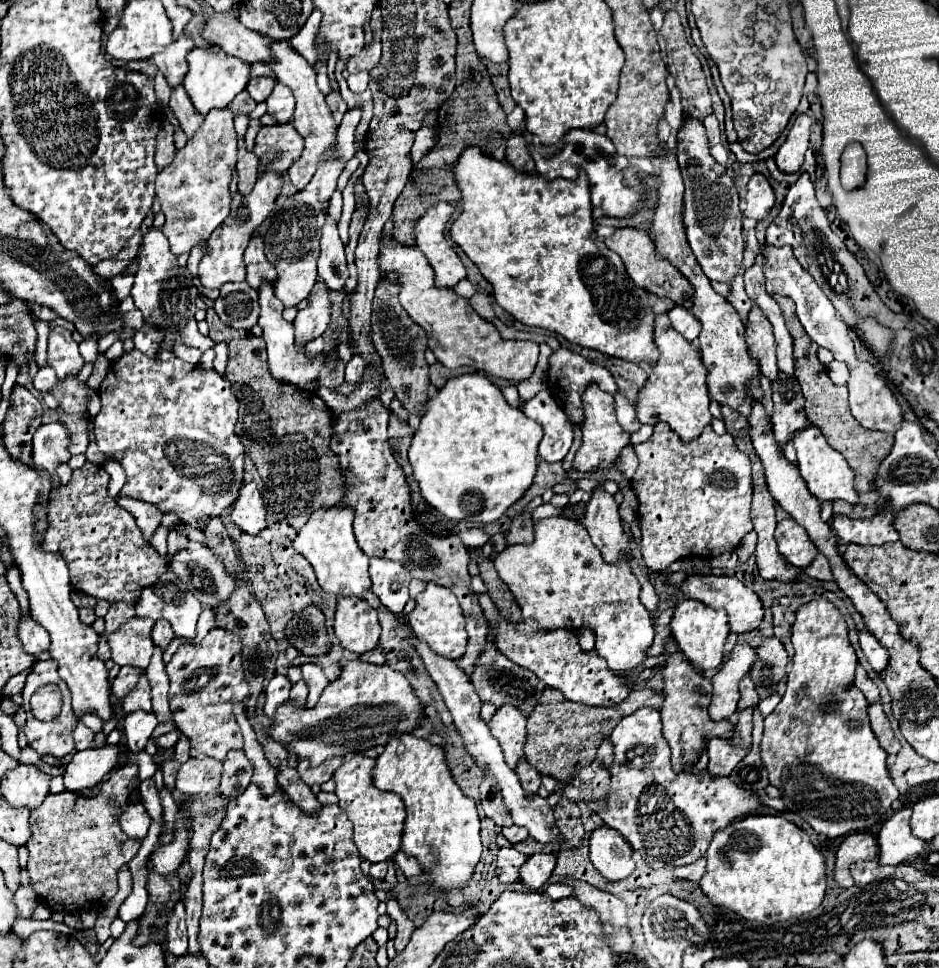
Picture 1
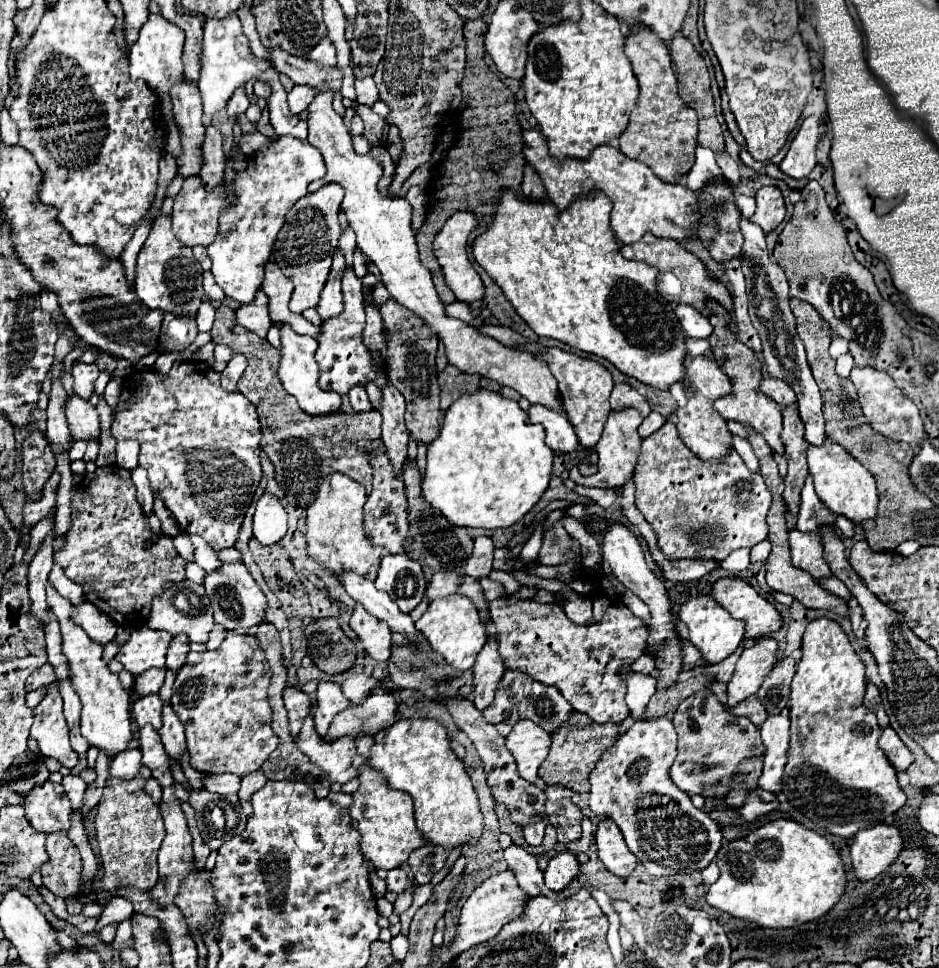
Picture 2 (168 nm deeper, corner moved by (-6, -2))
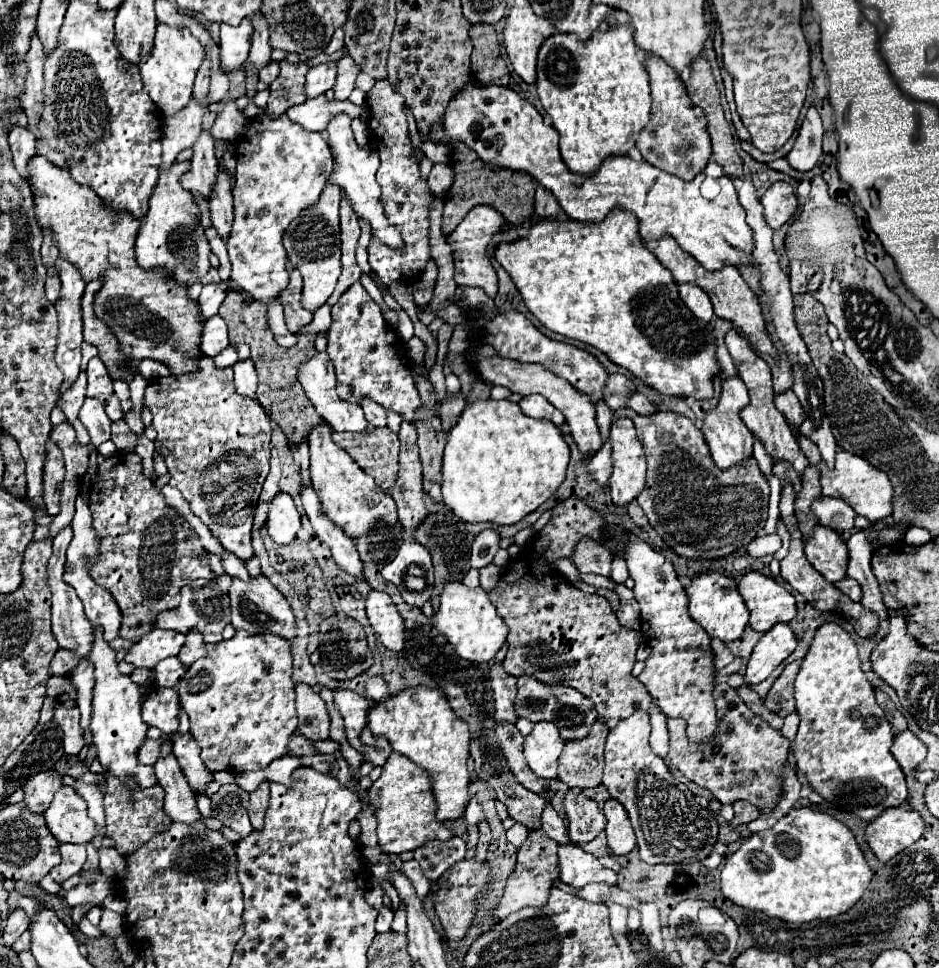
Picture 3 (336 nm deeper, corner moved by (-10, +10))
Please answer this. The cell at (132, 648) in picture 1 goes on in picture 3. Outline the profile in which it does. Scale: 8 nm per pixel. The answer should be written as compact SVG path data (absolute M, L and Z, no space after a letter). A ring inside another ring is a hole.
M151 629L147 635L143 635L137 643L131 645L131 649L125 655L125 661L133 663L135 667L153 669L157 661L165 657L173 657L183 647L185 635L177 631L165 631L165 629Z

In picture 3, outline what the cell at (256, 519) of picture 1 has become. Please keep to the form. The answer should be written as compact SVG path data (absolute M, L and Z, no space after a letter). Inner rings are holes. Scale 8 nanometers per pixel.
M277 493L273 497L265 525L275 543L287 545L295 539L295 533L301 527L301 519L299 519L299 511L297 511L291 495Z

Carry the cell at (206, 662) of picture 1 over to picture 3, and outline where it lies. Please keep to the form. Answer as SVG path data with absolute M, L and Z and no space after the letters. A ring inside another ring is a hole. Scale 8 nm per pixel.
M235 631L233 639L207 643L207 655L197 659L183 675L177 693L191 721L191 735L201 747L201 759L211 771L257 771L287 753L289 735L297 729L295 683L291 681L293 657L285 639L271 633L251 635Z

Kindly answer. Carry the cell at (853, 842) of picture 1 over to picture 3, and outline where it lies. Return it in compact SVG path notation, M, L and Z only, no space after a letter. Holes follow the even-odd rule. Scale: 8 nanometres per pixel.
M885 809L865 829L865 841L873 855L887 863L923 835L923 821L913 809Z

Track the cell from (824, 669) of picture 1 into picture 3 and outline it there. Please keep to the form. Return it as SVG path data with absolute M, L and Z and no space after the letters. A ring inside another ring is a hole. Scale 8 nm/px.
M823 623L813 637L813 643L803 657L801 669L795 679L795 701L797 713L801 717L799 731L793 743L793 755L797 769L807 777L809 785L833 807L845 809L863 821L873 821L889 807L897 807L907 799L905 773L897 759L891 755L893 731L875 701L873 685L867 681L861 661L857 655L857 645L851 635L837 623Z

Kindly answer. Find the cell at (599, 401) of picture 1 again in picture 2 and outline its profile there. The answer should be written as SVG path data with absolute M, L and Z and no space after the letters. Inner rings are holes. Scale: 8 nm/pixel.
M625 409L625 411L611 411L603 435L599 439L599 443L595 445L597 455L599 455L599 471L593 477L583 477L579 473L579 467L575 465L571 469L571 481L575 481L577 485L587 485L587 487L605 487L605 489L619 489L623 487L629 479L633 479L635 473L635 463L639 457L639 445L641 445L641 437L637 433L637 427L641 425L643 415L639 415L639 411L635 409Z

